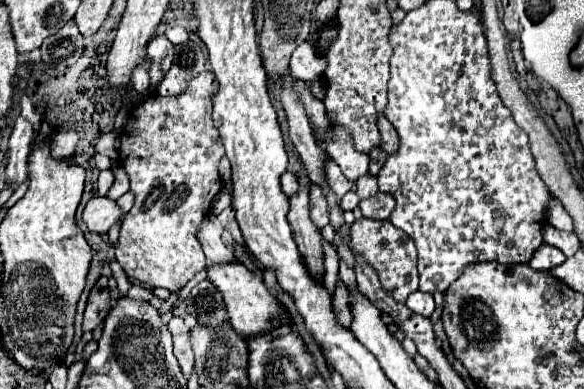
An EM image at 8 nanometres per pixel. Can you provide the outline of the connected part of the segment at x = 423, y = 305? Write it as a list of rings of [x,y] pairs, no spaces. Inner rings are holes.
[[[415,291],[407,297],[405,305],[413,311],[419,313],[423,317],[431,317],[431,313],[435,311],[435,303],[433,303],[433,295],[431,293],[423,293],[423,291]]]

